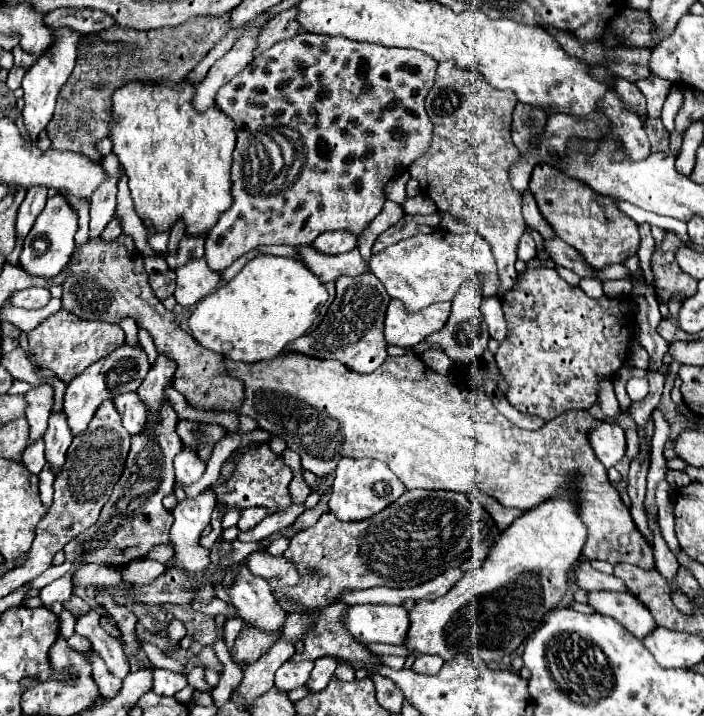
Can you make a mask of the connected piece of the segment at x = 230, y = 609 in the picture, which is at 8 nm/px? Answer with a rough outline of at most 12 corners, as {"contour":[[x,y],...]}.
{"contour":[[212,598],[208,606],[194,606],[206,616],[234,618],[234,606],[220,598]]}

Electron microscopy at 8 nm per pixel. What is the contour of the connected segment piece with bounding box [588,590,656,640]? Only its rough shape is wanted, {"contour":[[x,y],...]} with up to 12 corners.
{"contour":[[594,590],[588,604],[640,640],[656,628],[630,592]]}

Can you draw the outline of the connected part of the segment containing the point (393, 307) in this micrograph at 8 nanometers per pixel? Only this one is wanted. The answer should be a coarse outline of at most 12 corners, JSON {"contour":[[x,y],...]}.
{"contour":[[392,300],[384,336],[394,346],[416,346],[438,332],[450,316],[450,302],[408,314]]}

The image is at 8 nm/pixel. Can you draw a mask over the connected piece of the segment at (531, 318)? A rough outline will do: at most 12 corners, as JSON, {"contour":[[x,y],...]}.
{"contour":[[526,268],[502,304],[506,400],[588,410],[626,362],[630,298]]}

